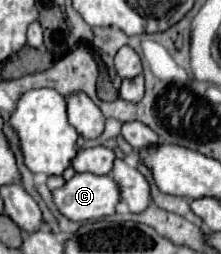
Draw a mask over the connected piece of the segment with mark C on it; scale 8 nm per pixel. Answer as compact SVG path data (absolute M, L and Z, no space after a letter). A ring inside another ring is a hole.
M76 172L62 188L52 190L52 198L62 216L82 222L112 216L120 200L120 190L110 176Z

